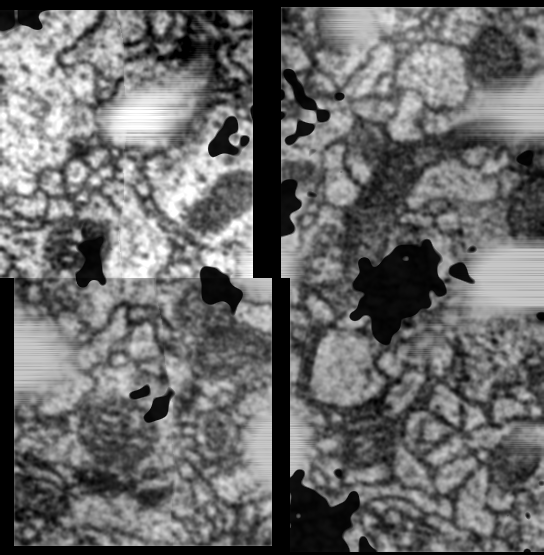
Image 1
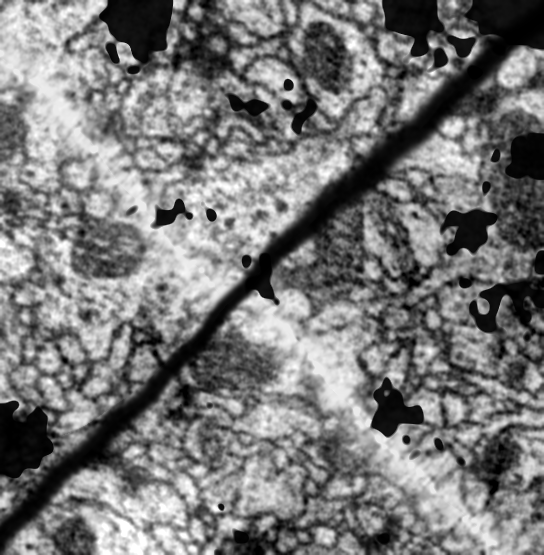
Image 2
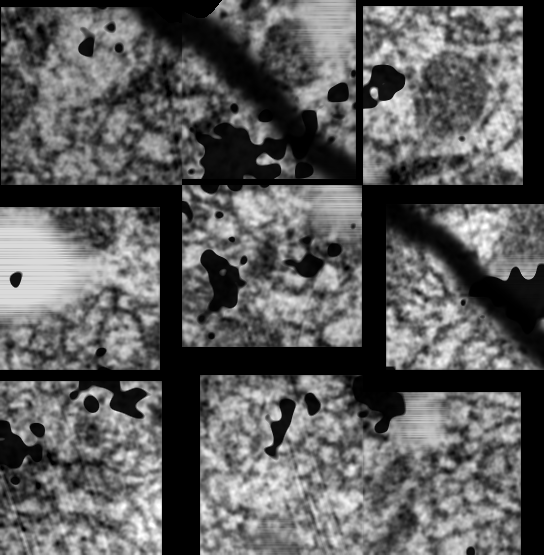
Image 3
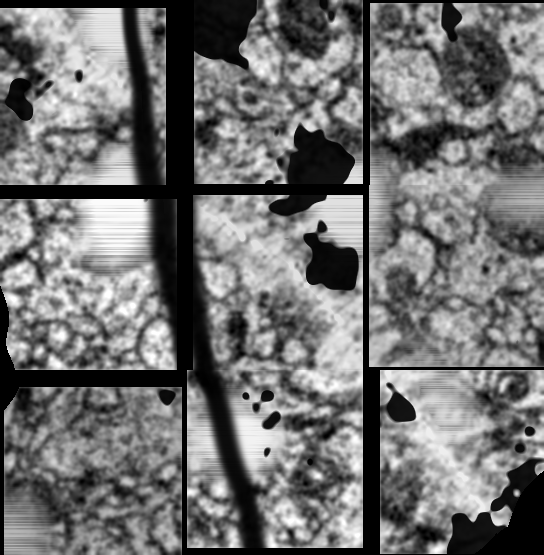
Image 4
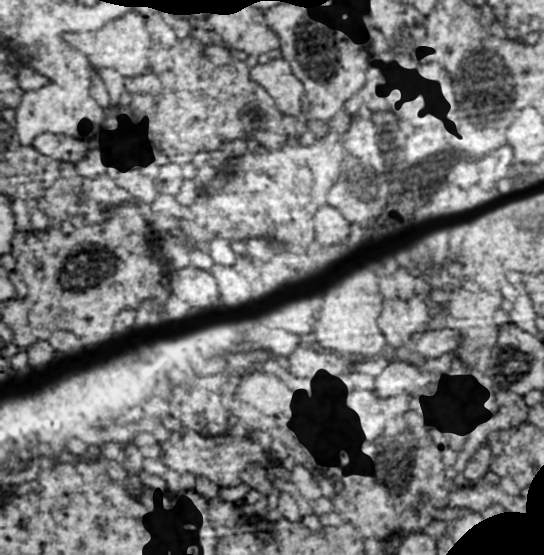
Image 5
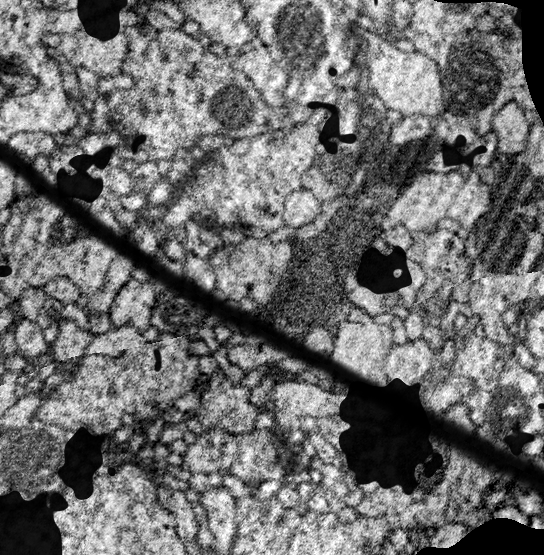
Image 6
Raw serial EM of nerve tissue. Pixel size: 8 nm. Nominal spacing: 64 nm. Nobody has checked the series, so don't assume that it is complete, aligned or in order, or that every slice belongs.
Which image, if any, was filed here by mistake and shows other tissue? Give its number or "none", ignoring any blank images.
none

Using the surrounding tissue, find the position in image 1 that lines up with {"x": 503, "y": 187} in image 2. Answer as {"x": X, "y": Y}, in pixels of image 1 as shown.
{"x": 520, "y": 205}

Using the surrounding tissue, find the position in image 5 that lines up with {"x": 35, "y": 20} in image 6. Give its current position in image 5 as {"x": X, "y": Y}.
{"x": 55, "y": 16}

